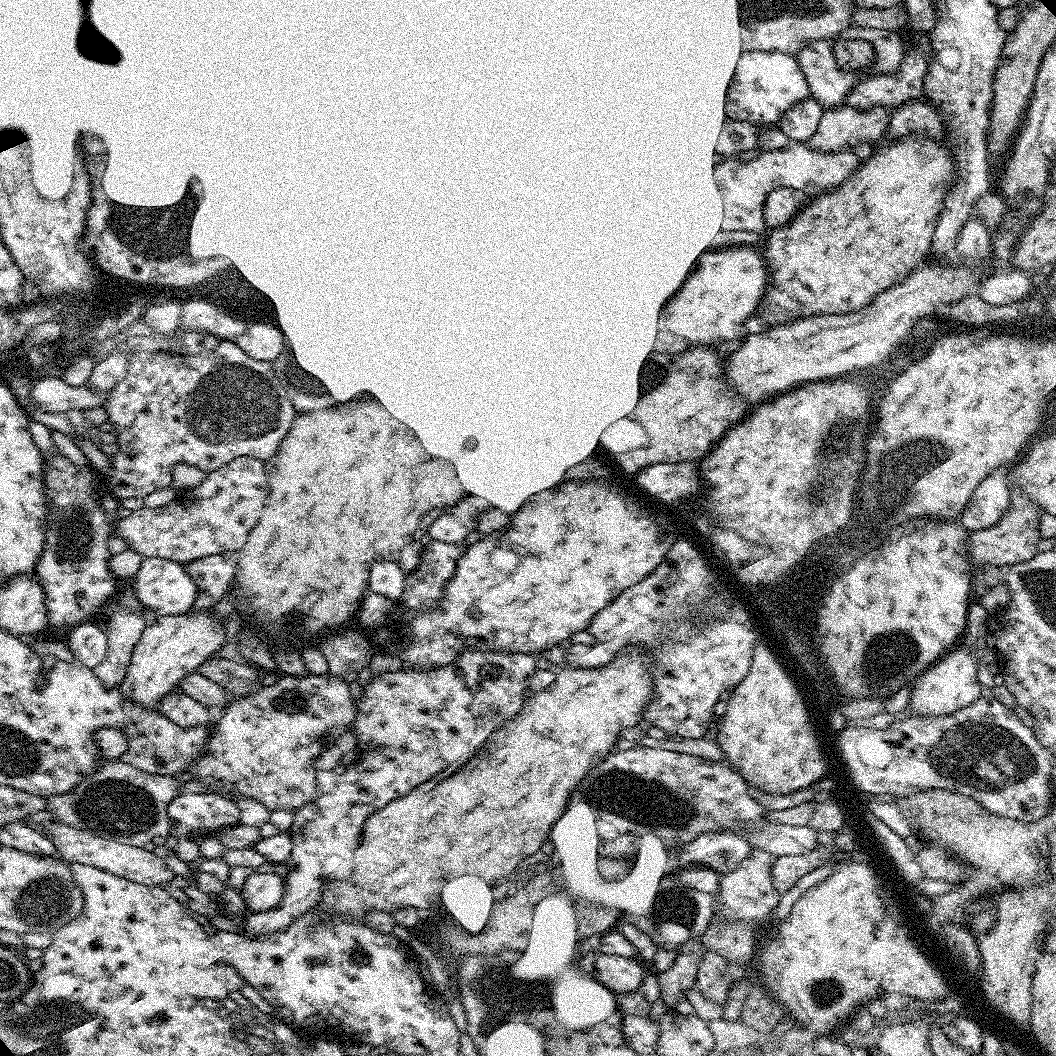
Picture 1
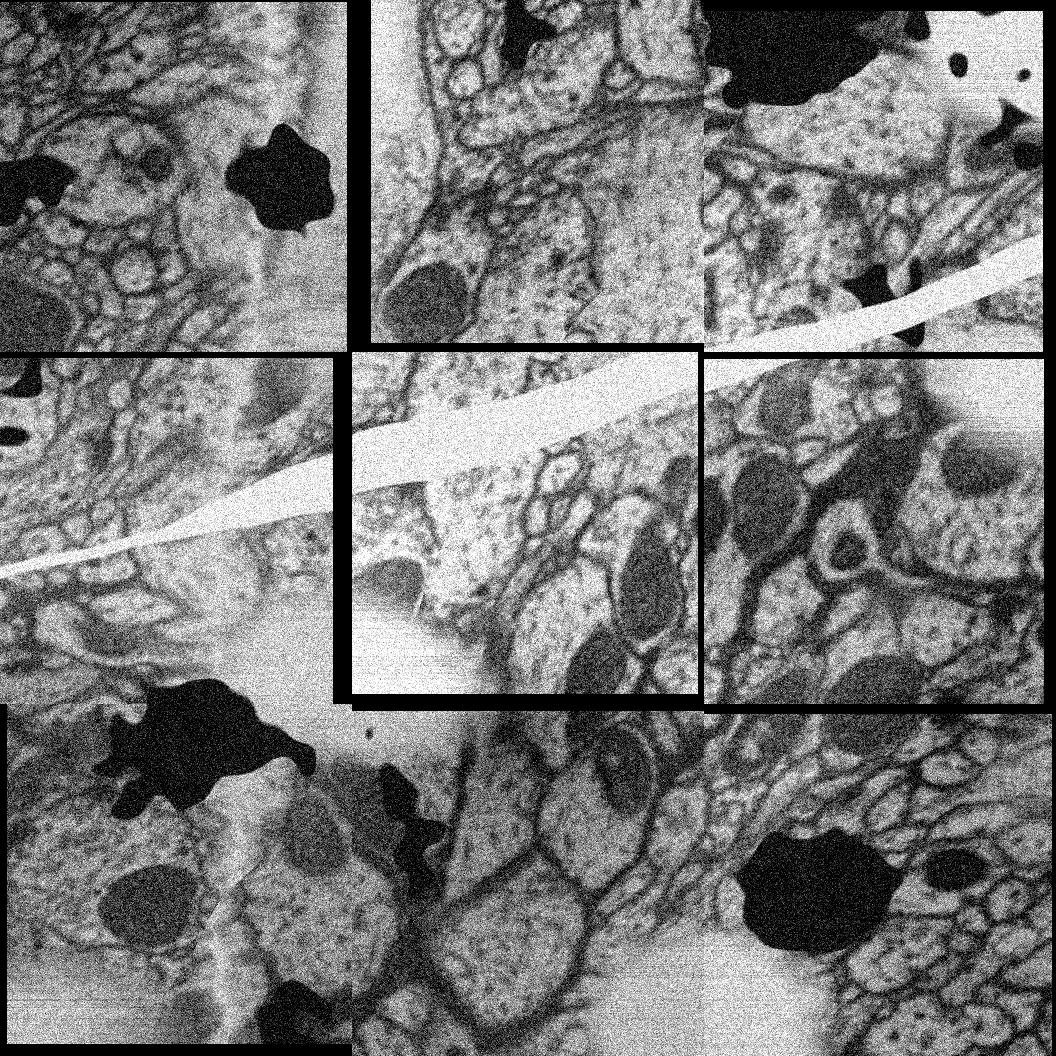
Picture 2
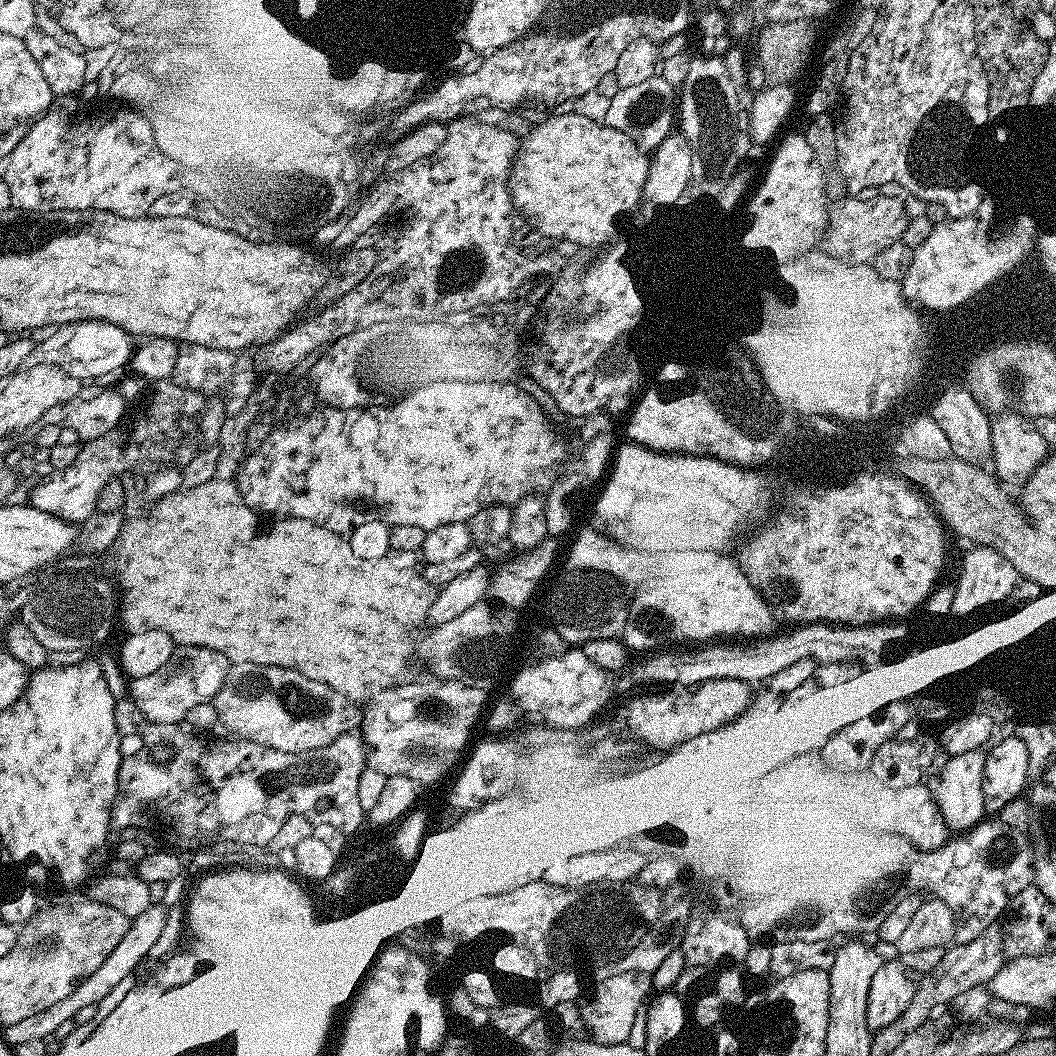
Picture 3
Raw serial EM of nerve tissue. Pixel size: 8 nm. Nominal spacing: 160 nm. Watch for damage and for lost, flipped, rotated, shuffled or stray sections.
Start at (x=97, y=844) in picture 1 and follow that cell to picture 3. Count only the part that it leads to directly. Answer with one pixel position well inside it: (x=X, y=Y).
(x=30, y=394)

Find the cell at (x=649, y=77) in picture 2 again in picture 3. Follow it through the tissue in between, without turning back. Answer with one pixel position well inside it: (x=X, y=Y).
(x=6, y=543)

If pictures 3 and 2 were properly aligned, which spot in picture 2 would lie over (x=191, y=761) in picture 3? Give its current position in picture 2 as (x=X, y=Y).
(x=791, y=237)

